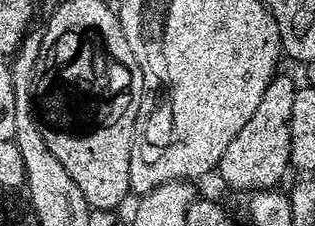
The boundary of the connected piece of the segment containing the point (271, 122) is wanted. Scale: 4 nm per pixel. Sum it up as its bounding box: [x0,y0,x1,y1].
[218,73,298,190]

